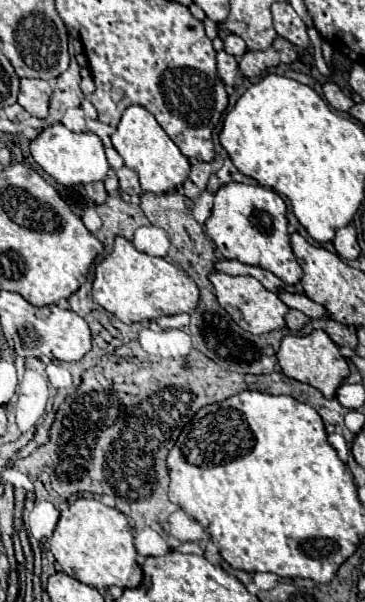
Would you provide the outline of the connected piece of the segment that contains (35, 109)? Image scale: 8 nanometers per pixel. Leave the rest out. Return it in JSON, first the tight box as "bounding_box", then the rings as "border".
{"bounding_box":[18,79,52,119],"border":[[[20,79],[18,103],[36,119],[48,117],[48,105],[52,97],[52,87],[42,79]]]}

